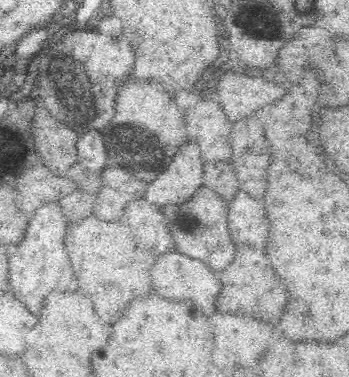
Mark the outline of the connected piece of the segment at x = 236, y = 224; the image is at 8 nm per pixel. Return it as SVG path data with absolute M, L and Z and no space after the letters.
M238 191L232 199L232 237L236 243L254 245L263 252L269 236L268 215L264 213L264 203L246 191Z

